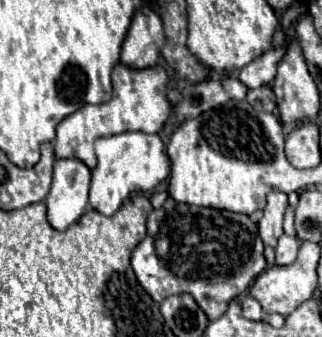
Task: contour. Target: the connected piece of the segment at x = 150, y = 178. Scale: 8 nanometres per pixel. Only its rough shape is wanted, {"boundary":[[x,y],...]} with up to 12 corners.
{"boundary":[[159,135],[95,141],[89,203],[113,215],[171,173]]}

